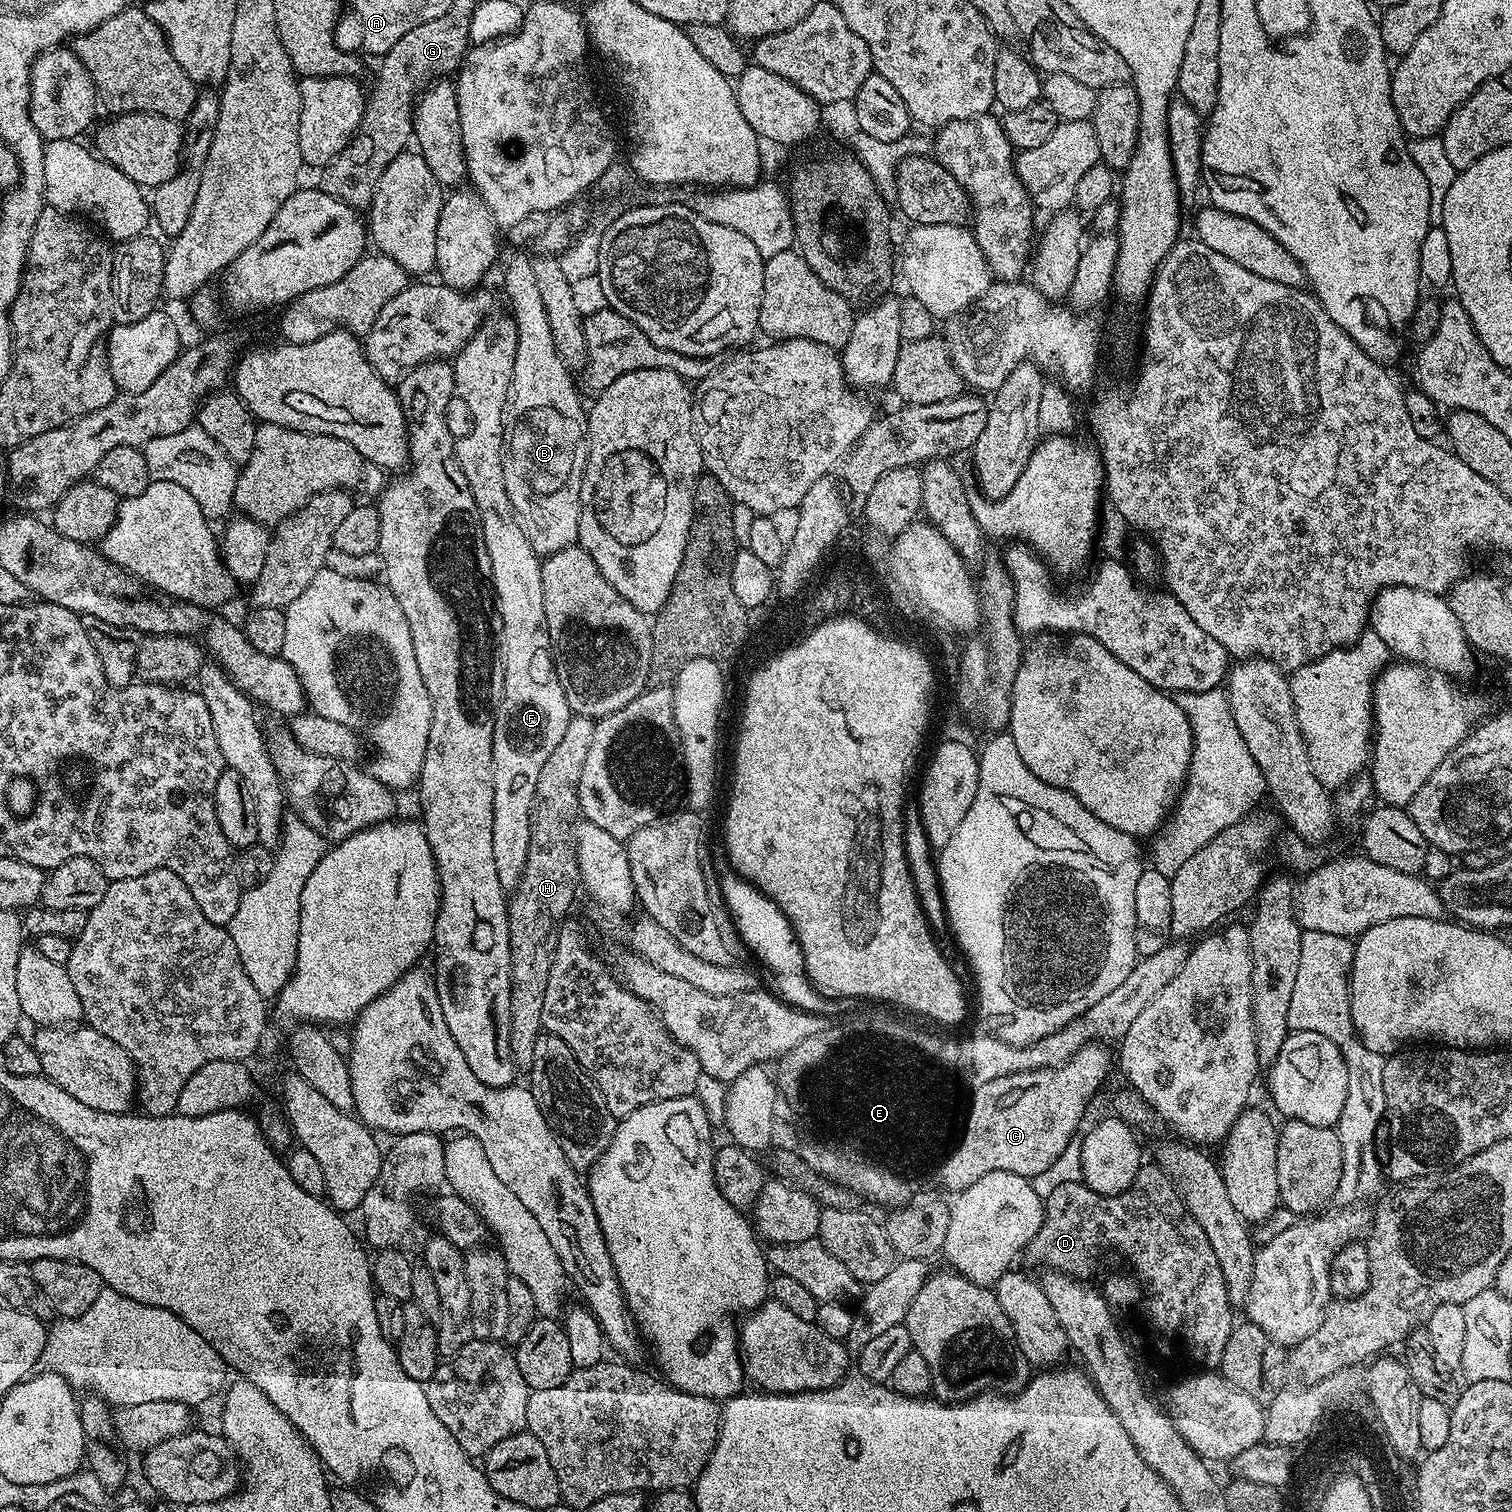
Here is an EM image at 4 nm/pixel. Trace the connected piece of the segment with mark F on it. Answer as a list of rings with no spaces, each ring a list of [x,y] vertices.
[[[493,314],[480,325],[466,342],[463,350],[451,361],[456,387],[455,399],[464,403],[472,419],[472,429],[456,440],[456,457],[462,474],[470,486],[474,506],[482,526],[482,538],[486,542],[486,554],[490,554],[492,591],[500,630],[500,657],[502,658],[502,694],[496,705],[494,718],[494,742],[492,743],[492,773],[494,774],[494,862],[498,869],[498,882],[506,890],[518,886],[522,870],[526,866],[526,853],[530,850],[530,810],[534,802],[534,789],[538,786],[538,774],[546,758],[558,746],[562,733],[571,722],[574,713],[566,702],[566,694],[558,682],[556,663],[552,660],[552,647],[546,626],[546,614],[542,602],[541,557],[532,549],[532,543],[522,534],[510,498],[506,498],[506,478],[502,478],[502,450],[504,449],[504,407],[510,390],[510,374],[514,374],[514,354],[518,350],[516,322],[511,315]]]

